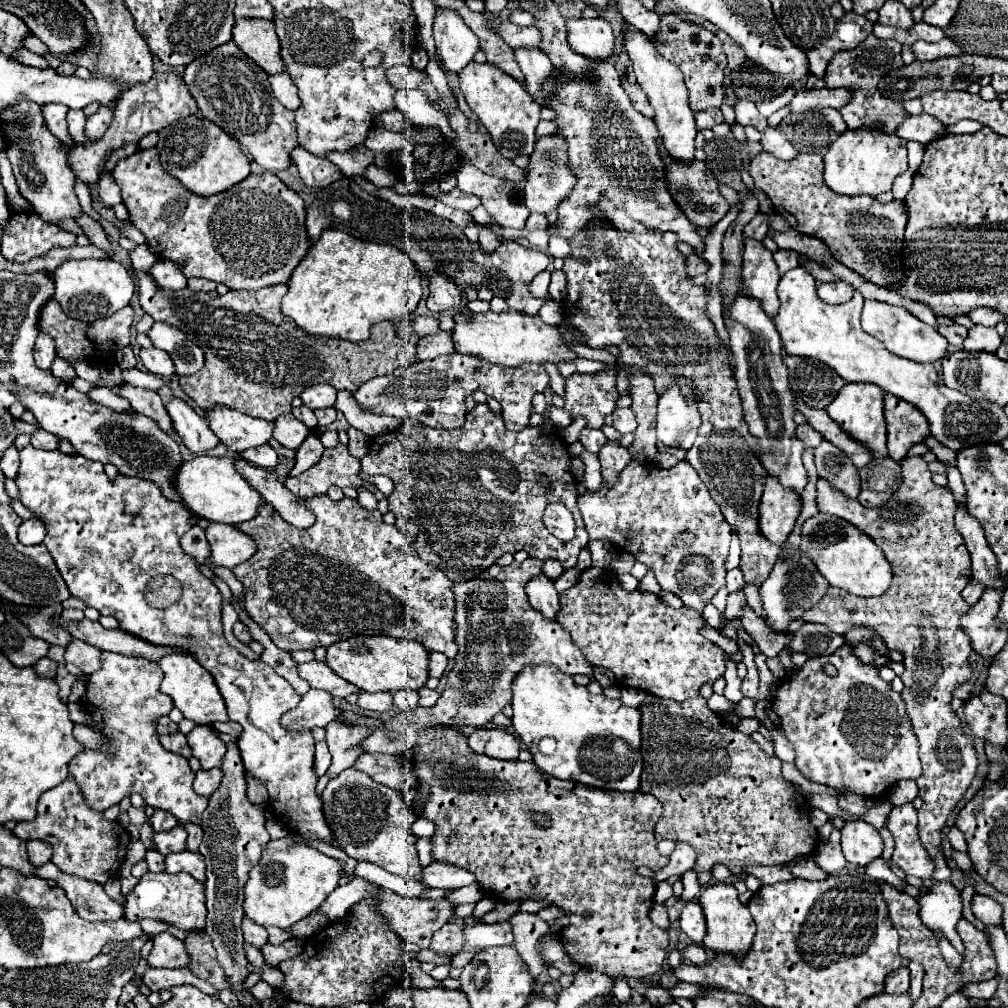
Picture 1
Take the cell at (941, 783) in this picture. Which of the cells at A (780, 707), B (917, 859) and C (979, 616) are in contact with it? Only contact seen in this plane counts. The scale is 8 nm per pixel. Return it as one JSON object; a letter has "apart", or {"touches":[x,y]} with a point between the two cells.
{"A":{"touches":[913,734]},"B":{"touches":[923,846]},"C":{"touches":[964,631]}}

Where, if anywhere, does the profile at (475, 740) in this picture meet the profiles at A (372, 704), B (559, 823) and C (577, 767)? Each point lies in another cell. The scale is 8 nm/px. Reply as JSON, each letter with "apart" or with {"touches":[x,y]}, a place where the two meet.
{"A":"apart","B":{"touches":[487,755]},"C":{"touches":[516,736]}}

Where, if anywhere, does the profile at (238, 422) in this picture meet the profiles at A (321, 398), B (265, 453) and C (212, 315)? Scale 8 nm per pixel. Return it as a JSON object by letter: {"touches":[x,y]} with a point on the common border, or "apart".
{"A":"apart","B":{"touches":[253,446]},"C":{"touches":[240,411]}}

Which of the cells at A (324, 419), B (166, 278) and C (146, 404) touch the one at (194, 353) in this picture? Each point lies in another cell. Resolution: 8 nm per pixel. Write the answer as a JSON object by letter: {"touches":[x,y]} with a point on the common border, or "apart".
{"A":"apart","B":"apart","C":"apart"}

